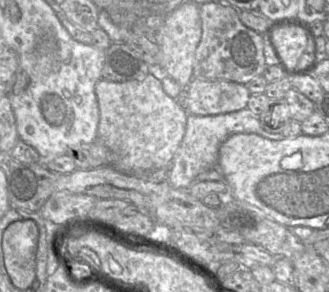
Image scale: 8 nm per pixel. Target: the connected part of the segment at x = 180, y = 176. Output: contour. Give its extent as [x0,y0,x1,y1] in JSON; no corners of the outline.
[168,108,285,189]

